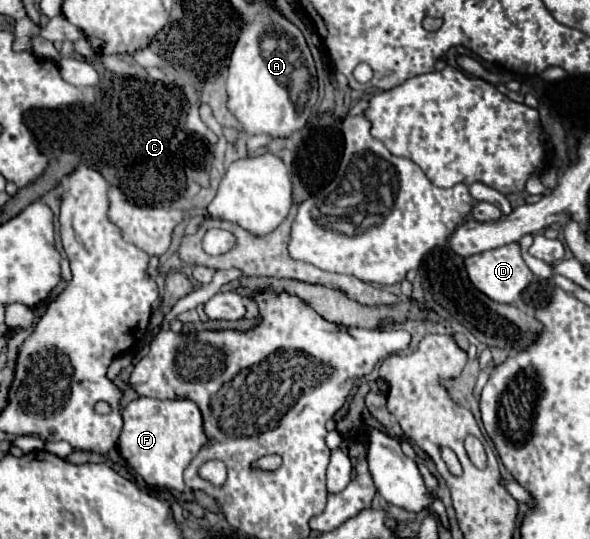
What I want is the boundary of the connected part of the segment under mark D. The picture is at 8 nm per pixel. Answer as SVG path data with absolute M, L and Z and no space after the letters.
M509 243L509 245L503 245L499 249L471 255L465 259L465 267L467 267L471 283L481 293L485 293L489 299L493 299L497 303L515 303L521 297L521 293L529 287L529 283L533 281L533 273L525 265L525 261L521 257L521 249L517 243Z

